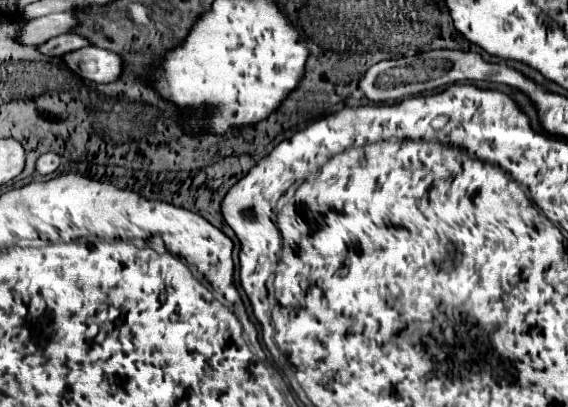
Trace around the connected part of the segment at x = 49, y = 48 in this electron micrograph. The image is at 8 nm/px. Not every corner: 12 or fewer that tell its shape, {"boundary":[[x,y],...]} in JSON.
{"boundary":[[56,36],[38,46],[48,56],[64,56],[92,44],[84,36]]}

